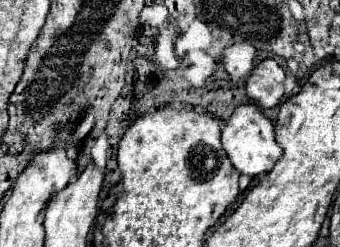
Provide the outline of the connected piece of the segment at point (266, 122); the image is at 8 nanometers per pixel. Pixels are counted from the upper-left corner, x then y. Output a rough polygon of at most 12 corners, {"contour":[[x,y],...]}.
{"contour":[[255,104],[225,122],[221,144],[251,178],[283,154],[273,122]]}

